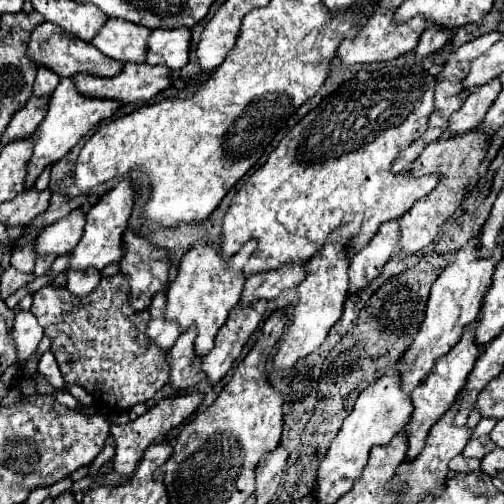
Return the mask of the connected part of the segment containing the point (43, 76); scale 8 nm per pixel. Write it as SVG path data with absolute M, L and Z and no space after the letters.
M44 66L38 68L38 74L36 74L36 82L34 82L34 96L46 96L46 94L52 94L58 86L58 80L60 76L54 74L52 70L46 70Z

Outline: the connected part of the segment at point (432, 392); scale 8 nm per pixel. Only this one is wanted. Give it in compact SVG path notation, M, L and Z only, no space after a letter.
M472 322L472 326L468 326L464 330L464 336L460 338L460 342L442 358L438 358L438 362L434 364L432 368L432 374L428 374L420 384L418 388L410 394L412 398L412 404L414 404L414 412L412 412L412 418L408 422L408 426L404 428L406 430L406 436L408 436L408 452L406 452L406 460L414 460L422 446L424 446L424 440L426 440L426 434L430 432L430 428L438 422L440 416L446 414L446 410L454 404L458 392L462 390L462 386L466 384L466 378L470 374L470 370L474 368L474 362L476 358L480 356L480 352L484 350L482 346L478 346L474 342L474 330L476 330L476 322Z

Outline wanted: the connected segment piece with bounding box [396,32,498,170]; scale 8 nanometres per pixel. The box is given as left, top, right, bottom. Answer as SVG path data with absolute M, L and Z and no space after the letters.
M492 32L492 34L486 34L486 36L482 36L482 38L476 38L474 42L470 42L470 44L466 44L464 46L464 52L462 52L462 48L460 50L456 50L452 56L450 56L450 60L446 62L446 66L444 66L444 72L438 76L438 84L436 84L436 110L434 110L434 114L430 116L430 122L428 122L428 130L426 130L426 134L420 138L420 140L414 140L402 154L400 154L400 158L396 160L396 170L404 170L402 168L402 162L400 160L408 160L408 168L412 166L412 162L414 162L414 158L418 158L420 154L422 154L422 150L430 144L430 142L434 142L434 140L438 140L440 138L440 134L448 128L448 120L450 120L450 116L456 112L456 108L464 102L464 86L462 86L462 80L468 76L468 66L470 66L470 62L478 56L478 54L482 54L482 52L486 52L494 42L498 42L498 32Z

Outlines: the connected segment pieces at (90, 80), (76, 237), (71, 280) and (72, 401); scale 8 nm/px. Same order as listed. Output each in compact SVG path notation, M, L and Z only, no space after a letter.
M130 62L124 70L114 78L102 78L94 74L78 74L74 82L78 90L92 98L110 98L122 104L136 100L150 100L160 90L172 86L174 72L166 66L150 66L150 64L134 64Z
M72 210L66 218L44 228L36 240L36 254L66 254L80 242L86 224L84 210Z
M88 268L88 270L70 270L70 272L66 272L66 276L68 276L66 288L74 296L90 294L100 282L100 272L92 270L92 268Z
M56 389L55 398L60 404L70 408L77 408L80 403L66 390Z

